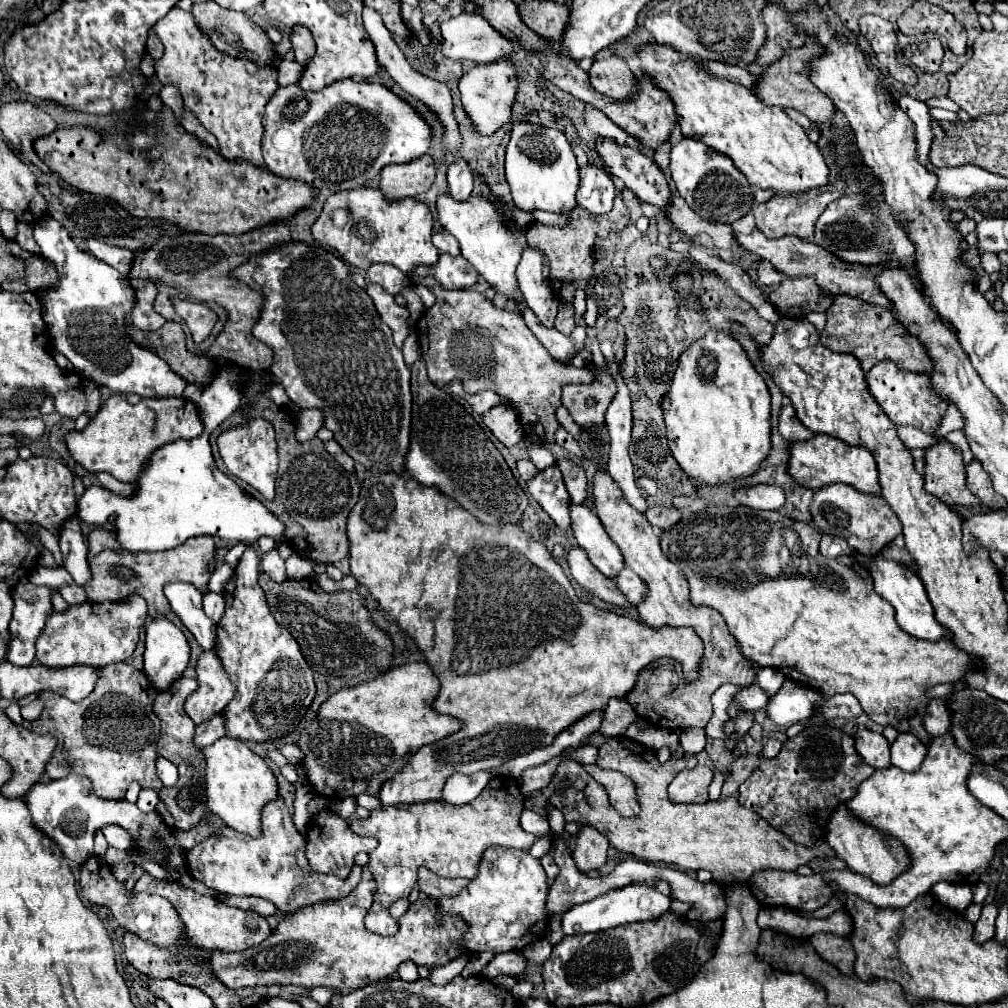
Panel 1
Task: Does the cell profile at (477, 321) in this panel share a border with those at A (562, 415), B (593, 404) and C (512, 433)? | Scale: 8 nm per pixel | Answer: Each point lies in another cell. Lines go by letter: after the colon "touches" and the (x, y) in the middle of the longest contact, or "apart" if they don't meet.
A: touches (557, 418)
B: touches (585, 383)
C: touches (518, 419)

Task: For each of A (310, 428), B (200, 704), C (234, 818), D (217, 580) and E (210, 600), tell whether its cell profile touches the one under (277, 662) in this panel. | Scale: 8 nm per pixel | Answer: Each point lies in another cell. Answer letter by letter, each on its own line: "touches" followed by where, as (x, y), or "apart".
A: apart
B: touches (228, 677)
C: touches (235, 738)
D: touches (228, 581)
E: touches (224, 608)

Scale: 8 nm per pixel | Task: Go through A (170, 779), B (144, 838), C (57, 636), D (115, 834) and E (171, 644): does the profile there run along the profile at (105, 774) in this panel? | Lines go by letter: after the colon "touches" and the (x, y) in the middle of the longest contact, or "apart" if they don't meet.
A: touches (157, 773)
B: touches (91, 786)
C: touches (113, 663)
D: apart
E: touches (149, 680)

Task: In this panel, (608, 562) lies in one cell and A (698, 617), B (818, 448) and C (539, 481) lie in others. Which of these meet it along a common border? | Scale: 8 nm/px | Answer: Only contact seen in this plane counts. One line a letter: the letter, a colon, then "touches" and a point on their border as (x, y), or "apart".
A: touches (609, 537)
B: apart
C: touches (569, 514)

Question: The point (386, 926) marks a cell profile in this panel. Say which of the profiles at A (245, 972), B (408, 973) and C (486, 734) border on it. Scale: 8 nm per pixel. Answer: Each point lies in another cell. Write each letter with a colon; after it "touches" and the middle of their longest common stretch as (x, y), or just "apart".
A: touches (366, 914)
B: apart
C: touches (413, 803)

